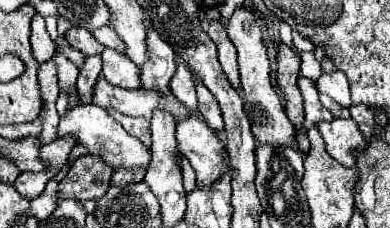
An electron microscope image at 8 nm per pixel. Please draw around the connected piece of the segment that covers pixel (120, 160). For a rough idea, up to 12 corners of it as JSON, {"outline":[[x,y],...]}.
{"outline":[[106,109],[60,115],[68,135],[114,171],[148,171],[150,149]]}

